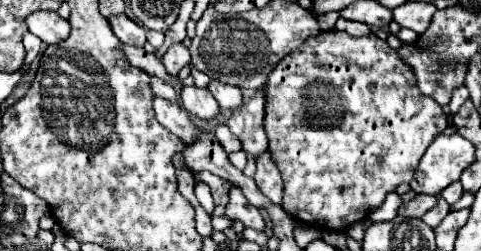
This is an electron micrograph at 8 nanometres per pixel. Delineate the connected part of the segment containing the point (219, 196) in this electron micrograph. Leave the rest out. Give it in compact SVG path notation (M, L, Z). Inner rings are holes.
M207 171L201 172L199 176L201 176L201 180L203 180L203 182L207 182L207 184L211 186L211 194L213 194L215 206L225 206L225 204L227 204L227 200L229 200L227 192L229 192L229 186L231 186L231 184L229 184L229 182L225 182L223 178L217 178L217 176L209 174Z

